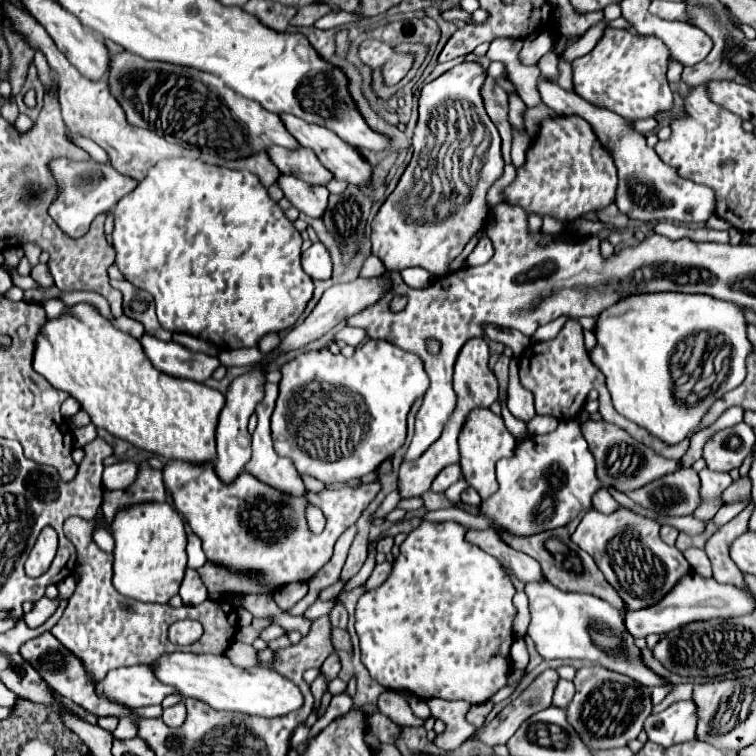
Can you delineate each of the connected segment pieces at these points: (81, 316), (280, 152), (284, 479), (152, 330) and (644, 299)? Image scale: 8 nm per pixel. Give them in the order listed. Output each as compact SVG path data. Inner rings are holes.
M81 302L75 306L67 306L61 316L47 320L37 338L33 352L33 370L41 374L53 388L67 392L75 398L91 416L91 422L97 428L105 428L109 434L131 442L133 446L165 456L169 460L183 462L211 462L215 458L215 428L219 412L225 406L225 396L219 390L213 390L205 384L191 384L189 380L175 380L163 372L159 372L151 360L147 360L143 348L139 348L139 340L129 336L127 332L117 330L109 320L105 320L93 304Z
M271 146L265 150L269 160L279 168L279 172L283 174L291 174L295 178L301 178L307 184L319 184L325 186L333 176L331 172L327 172L327 168L323 168L323 164L319 164L315 152L311 152L309 148L281 148L281 146Z
M267 384L265 388L265 398L263 404L255 410L259 416L259 424L253 432L253 456L247 462L245 470L251 472L253 476L259 476L265 484L271 484L273 488L279 488L283 492L301 496L305 492L305 486L301 482L299 472L295 472L295 466L291 460L281 458L271 440L271 430L269 430L269 418L275 408L275 400L279 396L279 386L277 384Z
M113 280L111 286L121 290L121 294L123 294L125 316L139 320L145 326L147 334L151 334L151 336L155 336L159 340L171 340L171 332L163 330L161 324L157 322L155 302L153 302L153 296L149 292L135 288L127 280Z
M681 292L631 296L631 300L623 300L623 304L615 304L615 308L601 312L595 334L597 346L591 350L591 360L607 378L615 410L669 446L685 440L689 432L701 424L701 418L707 414L711 404L745 380L745 358L751 352L747 320L741 306L715 300L711 296L687 296ZM697 330L723 332L723 336L731 340L731 376L727 376L727 384L723 384L719 392L713 392L707 400L697 402L695 408L679 408L677 400L671 400L669 360L671 352L675 352L675 344Z

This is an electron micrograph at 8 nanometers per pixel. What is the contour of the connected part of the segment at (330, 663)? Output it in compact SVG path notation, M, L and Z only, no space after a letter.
M333 652L325 662L323 662L323 666L321 666L321 672L323 672L323 676L325 676L325 680L327 682L331 682L333 678L337 678L337 674L339 674L339 670L341 670L341 664L339 664L339 658L337 658L337 654Z

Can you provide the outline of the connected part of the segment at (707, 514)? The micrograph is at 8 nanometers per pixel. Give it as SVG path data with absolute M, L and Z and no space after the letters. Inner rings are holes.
M709 468L701 470L699 478L701 478L701 486L699 486L701 504L699 504L699 508L695 510L693 516L705 522L705 520L711 520L717 514L717 510L723 506L723 500L721 500L723 488L729 488L733 480L731 480L729 474L713 472Z

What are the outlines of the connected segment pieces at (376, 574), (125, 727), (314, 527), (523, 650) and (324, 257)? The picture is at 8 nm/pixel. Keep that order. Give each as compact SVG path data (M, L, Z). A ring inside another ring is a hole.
M391 562L375 564L375 568L373 568L373 572L371 572L369 580L363 584L363 588L365 588L365 590L373 590L373 588L377 588L379 584L383 584L383 582L387 580L389 572L391 572Z
M127 718L119 720L119 726L117 726L117 730L113 732L113 736L115 736L115 738L121 738L121 740L133 738L133 736L135 736L135 724L133 724L131 720L127 720Z
M315 506L307 508L307 522L309 522L311 532L321 532L321 530L325 528L325 516L323 516L323 512L321 512L319 508L315 508Z
M517 638L513 648L511 648L511 658L513 658L513 666L519 668L519 670L525 670L527 664L529 664L529 652L527 652L527 646L525 646L525 640L523 638Z
M321 242L313 244L309 250L303 252L301 266L311 278L317 278L317 280L327 280L333 274L333 264L331 264L329 250Z

